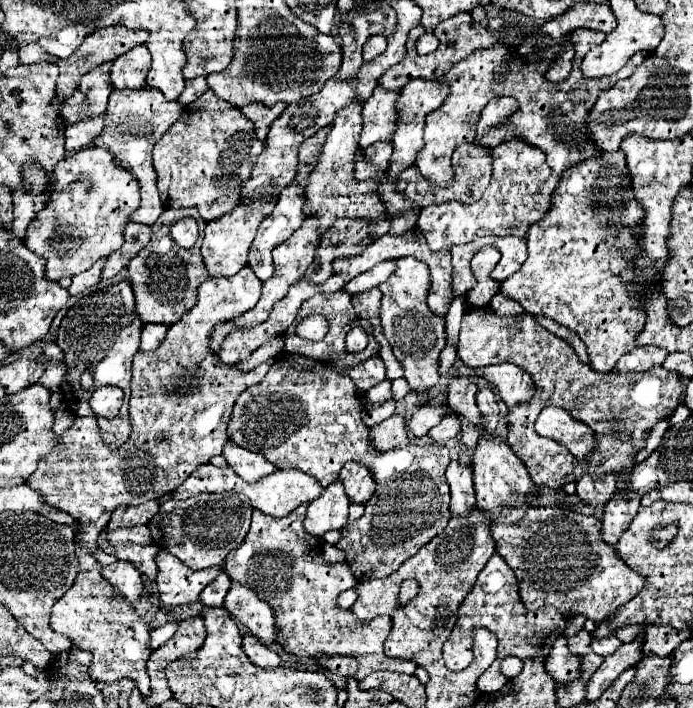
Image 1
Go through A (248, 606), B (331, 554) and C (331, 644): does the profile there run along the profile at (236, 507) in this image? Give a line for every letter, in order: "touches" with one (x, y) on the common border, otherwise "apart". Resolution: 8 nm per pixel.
A: apart
B: apart
C: touches (243, 539)

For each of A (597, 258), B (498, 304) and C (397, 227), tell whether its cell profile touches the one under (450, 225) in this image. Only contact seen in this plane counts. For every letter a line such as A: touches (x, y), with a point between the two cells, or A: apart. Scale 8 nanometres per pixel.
A: touches (547, 209)
B: apart
C: touches (417, 217)

